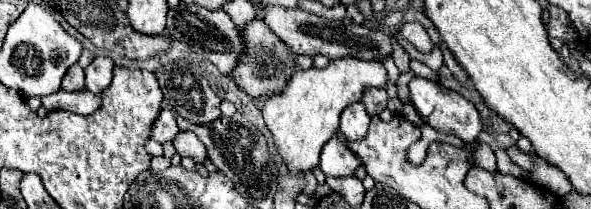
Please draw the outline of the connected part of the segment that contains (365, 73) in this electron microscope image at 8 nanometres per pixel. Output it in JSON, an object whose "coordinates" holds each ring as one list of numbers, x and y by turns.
{"coordinates":[[336,58,326,68,298,70,286,82,282,92,264,102,262,114,268,130,274,136,276,148,290,172,308,172,318,166,322,146,336,134,340,114,352,102,362,100,364,88,386,88,388,72,378,60]]}

